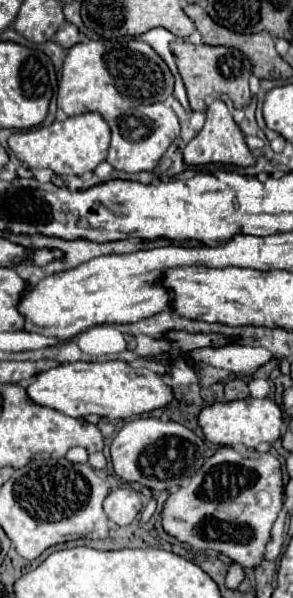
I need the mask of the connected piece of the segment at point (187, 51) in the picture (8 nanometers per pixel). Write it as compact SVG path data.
M176 39L170 45L178 71L184 79L190 107L194 111L206 111L206 99L212 93L228 93L234 107L246 107L250 103L250 89L248 89L248 77L250 77L250 61L248 57L232 47L212 47L212 45L192 45L184 39Z

